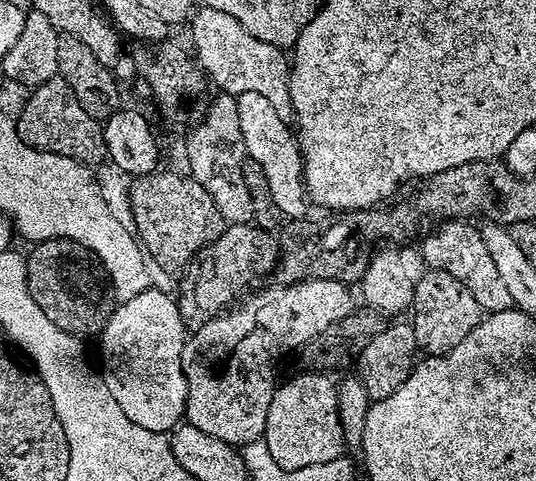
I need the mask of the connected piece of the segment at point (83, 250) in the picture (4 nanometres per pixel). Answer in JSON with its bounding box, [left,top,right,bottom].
[27,238,118,336]

